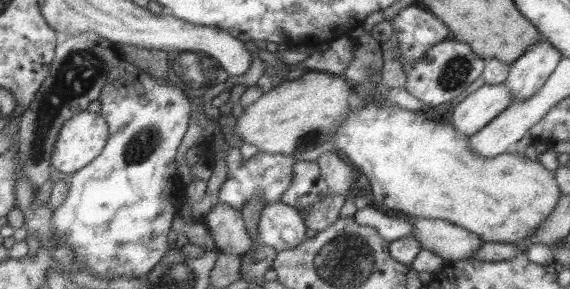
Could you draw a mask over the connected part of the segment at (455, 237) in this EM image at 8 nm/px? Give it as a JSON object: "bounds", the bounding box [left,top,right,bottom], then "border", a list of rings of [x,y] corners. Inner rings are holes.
{"bounds":[406,216,483,262],"border":[[[407,216],[406,221],[412,223],[410,236],[418,241],[420,248],[432,251],[446,262],[472,259],[483,242],[477,234],[438,218]]]}

